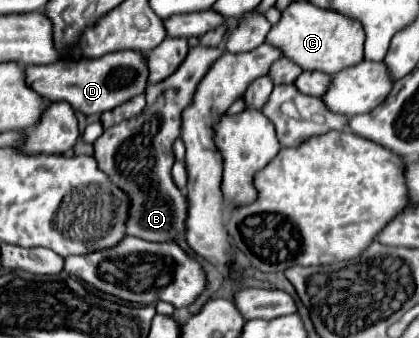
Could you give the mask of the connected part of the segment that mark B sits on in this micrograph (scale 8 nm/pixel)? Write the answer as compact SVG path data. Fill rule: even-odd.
M189 48L187 60L165 80L149 84L147 106L143 112L127 122L111 126L95 142L95 158L99 168L109 174L111 182L123 188L131 198L131 216L127 222L127 234L149 242L169 242L185 232L187 198L179 192L171 178L173 142L179 138L181 108L193 98L199 80L209 66L223 54L223 48Z

